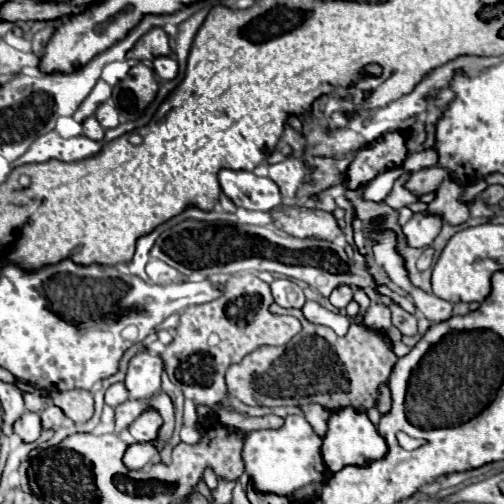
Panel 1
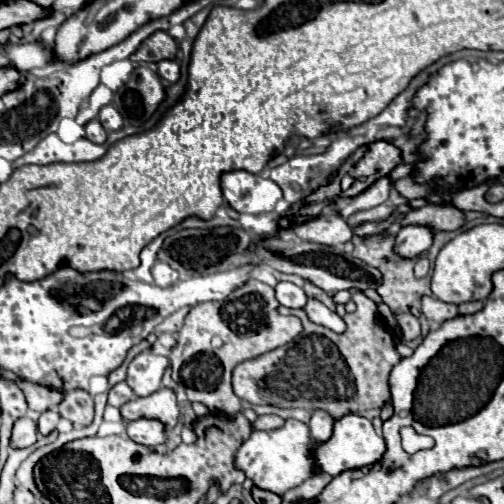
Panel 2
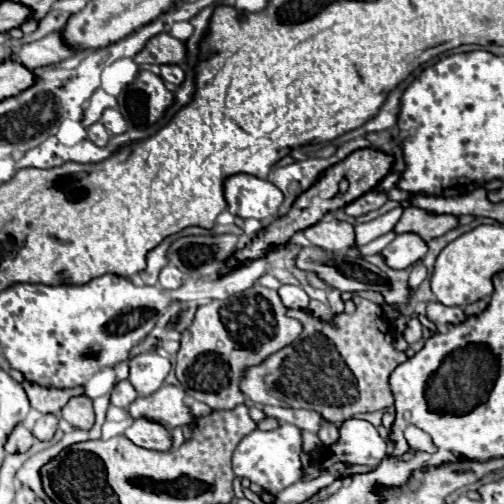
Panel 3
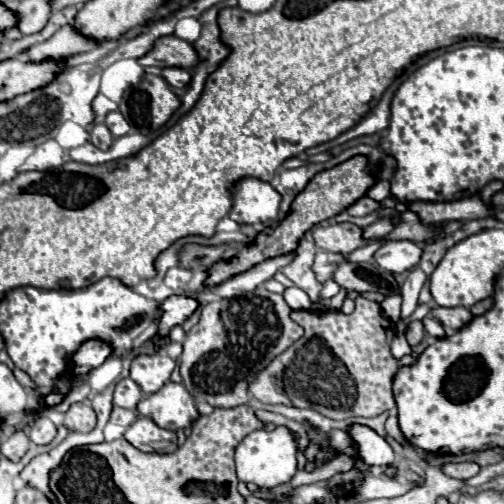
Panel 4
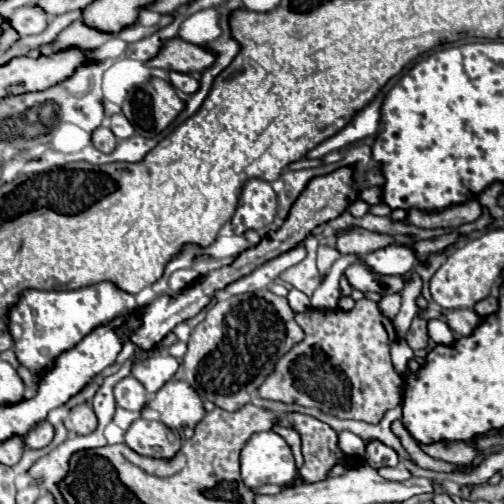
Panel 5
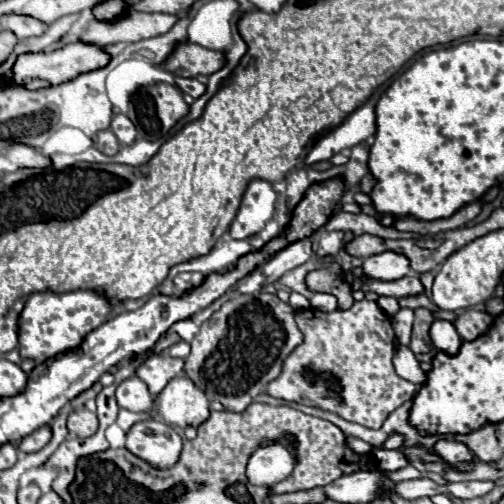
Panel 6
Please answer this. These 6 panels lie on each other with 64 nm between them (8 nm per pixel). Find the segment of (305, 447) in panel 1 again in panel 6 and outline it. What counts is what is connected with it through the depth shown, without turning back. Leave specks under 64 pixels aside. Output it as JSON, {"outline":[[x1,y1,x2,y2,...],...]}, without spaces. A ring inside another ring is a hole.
{"outline":[[274,440,260,444,248,458,246,478,254,486,272,486,288,478,294,470,294,458,290,450]]}

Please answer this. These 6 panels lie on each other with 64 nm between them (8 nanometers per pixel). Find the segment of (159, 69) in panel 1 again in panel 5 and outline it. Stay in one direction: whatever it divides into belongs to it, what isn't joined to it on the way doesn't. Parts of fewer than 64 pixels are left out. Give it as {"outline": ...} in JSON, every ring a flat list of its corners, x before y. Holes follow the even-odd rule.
{"outline":[[168,72,170,76,170,84,178,90,182,90,184,94,194,94,198,90,198,80,190,74,182,74,182,72]]}

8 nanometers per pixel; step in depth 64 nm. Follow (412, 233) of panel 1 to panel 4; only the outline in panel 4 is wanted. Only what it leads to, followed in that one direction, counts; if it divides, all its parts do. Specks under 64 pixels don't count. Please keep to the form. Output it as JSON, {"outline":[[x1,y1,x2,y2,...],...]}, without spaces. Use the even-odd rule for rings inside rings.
{"outline":[[390,240,374,254,376,264,390,274,412,270,420,262,420,258,422,246,412,240]]}

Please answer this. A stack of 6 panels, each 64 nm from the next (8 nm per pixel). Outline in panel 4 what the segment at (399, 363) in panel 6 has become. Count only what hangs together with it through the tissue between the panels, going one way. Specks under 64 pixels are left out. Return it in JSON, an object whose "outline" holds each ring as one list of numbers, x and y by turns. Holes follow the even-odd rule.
{"outline":[[398,332,392,340,392,354,394,354,396,358,402,358,402,356,410,355,411,353,412,348,408,344,405,334,403,332]]}

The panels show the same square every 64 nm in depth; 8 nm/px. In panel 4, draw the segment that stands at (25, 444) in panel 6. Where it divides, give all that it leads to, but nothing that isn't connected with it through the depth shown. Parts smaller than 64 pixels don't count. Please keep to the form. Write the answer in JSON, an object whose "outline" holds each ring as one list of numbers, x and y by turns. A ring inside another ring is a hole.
{"outline":[[46,416,38,418,36,424,34,424,32,430,30,430,30,440,32,440,34,444,50,444,50,442,54,440,54,436,56,436,56,426,54,426,52,420,46,418]]}

